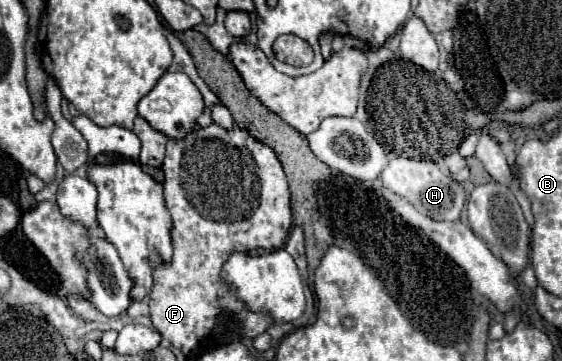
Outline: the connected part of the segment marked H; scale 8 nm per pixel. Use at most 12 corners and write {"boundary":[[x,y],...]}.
{"boundary":[[392,159],[382,183],[424,217],[458,221],[466,189],[436,163]]}

